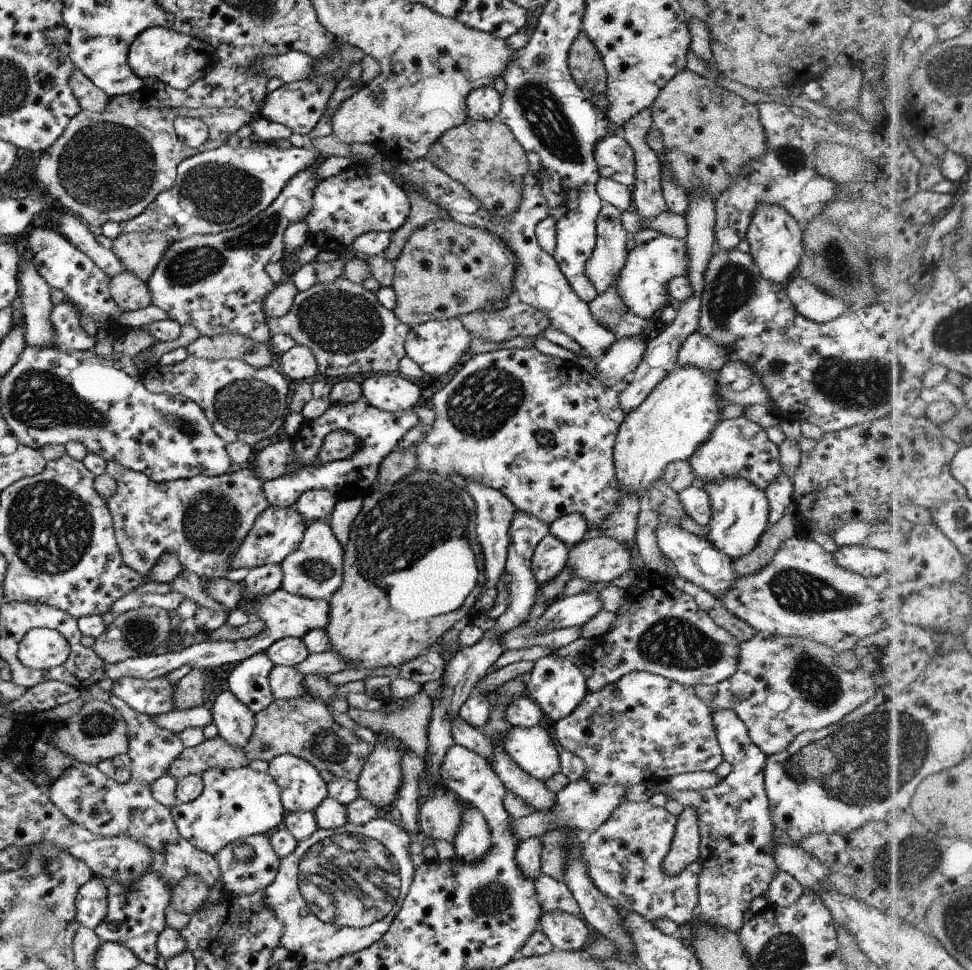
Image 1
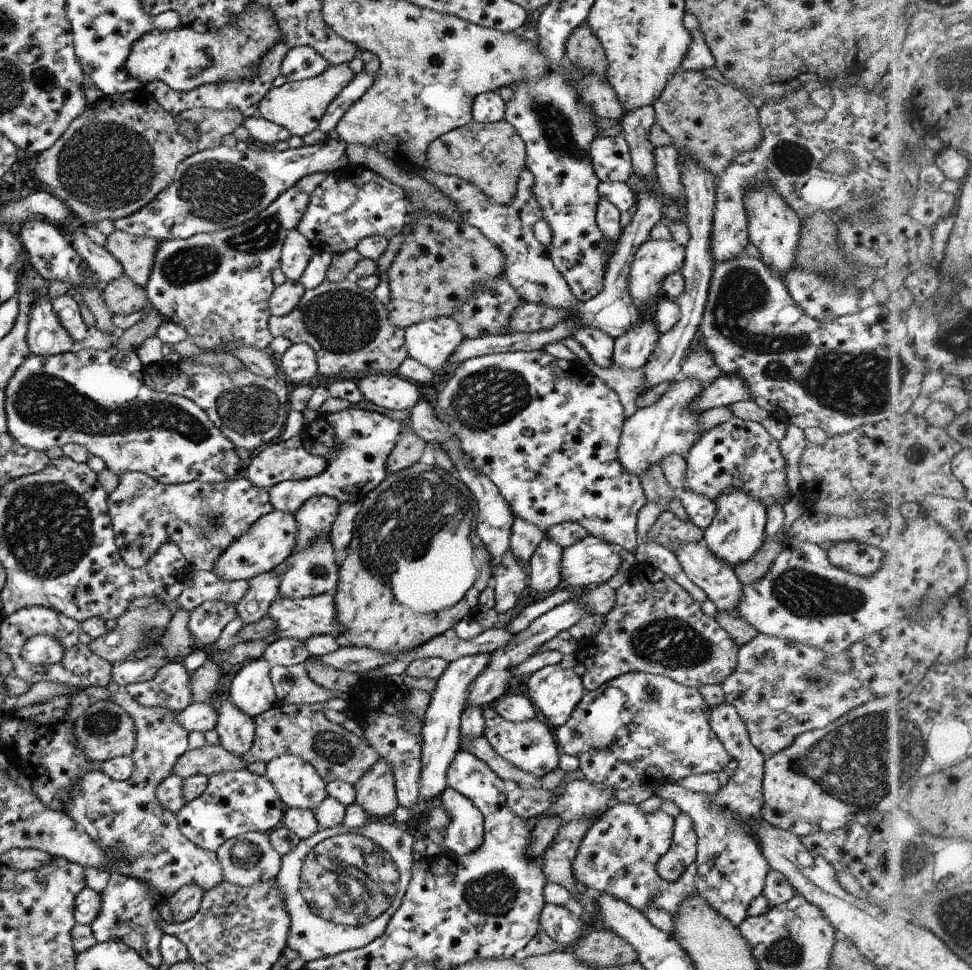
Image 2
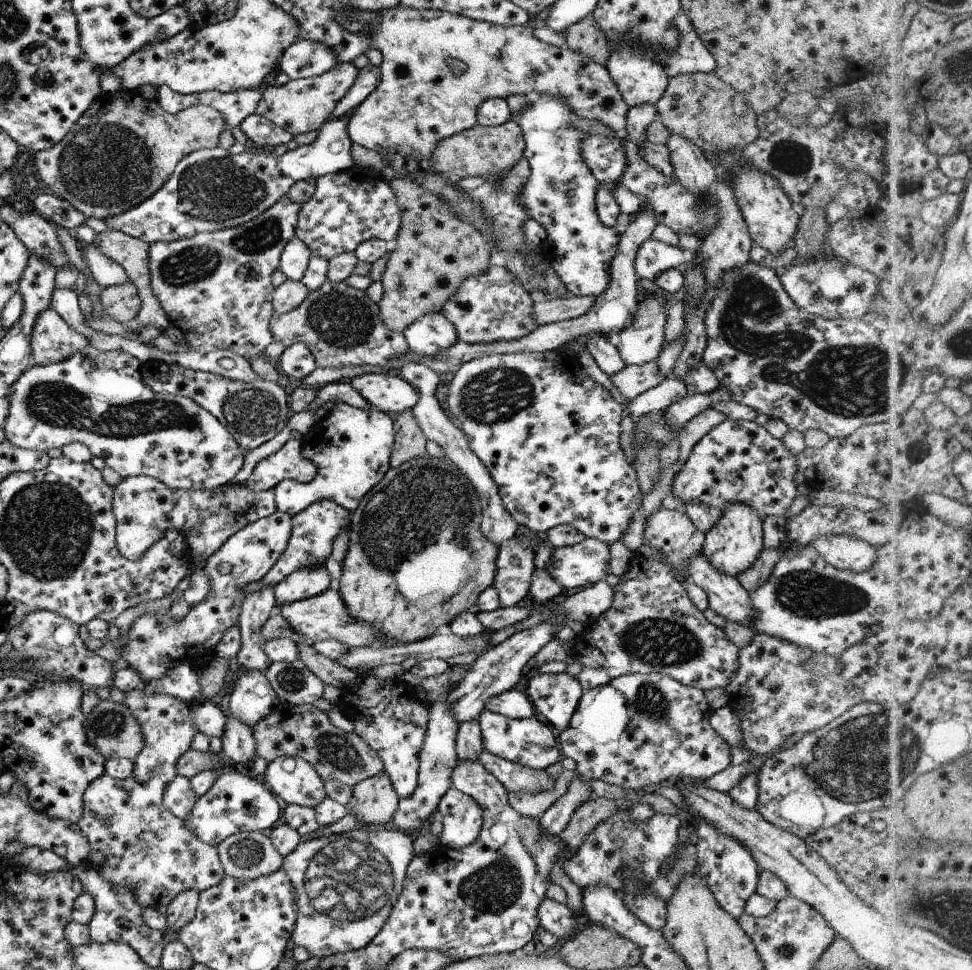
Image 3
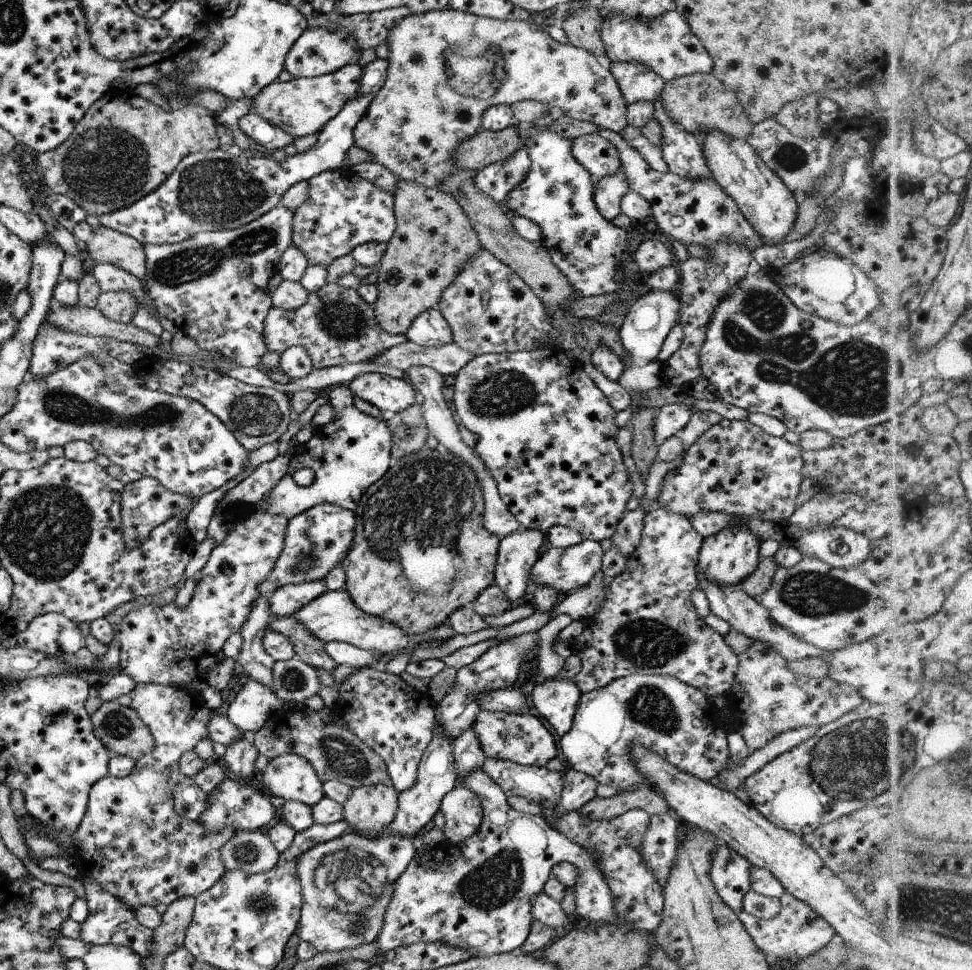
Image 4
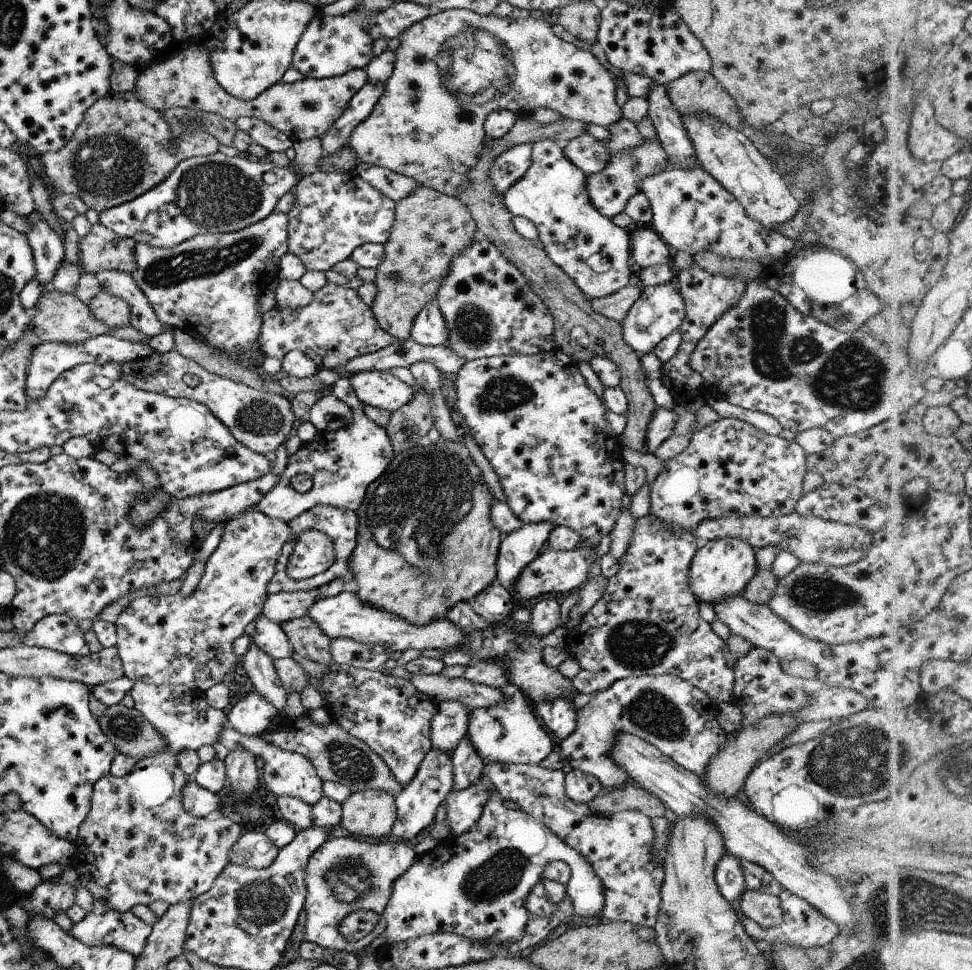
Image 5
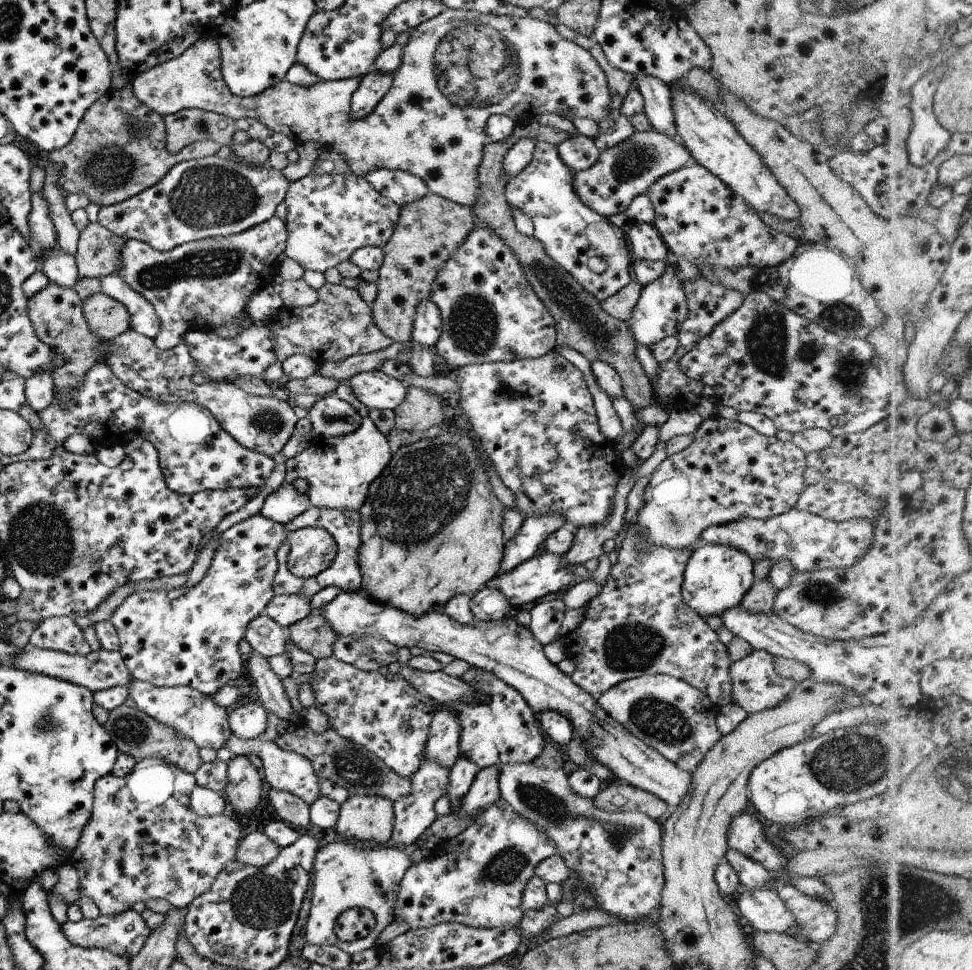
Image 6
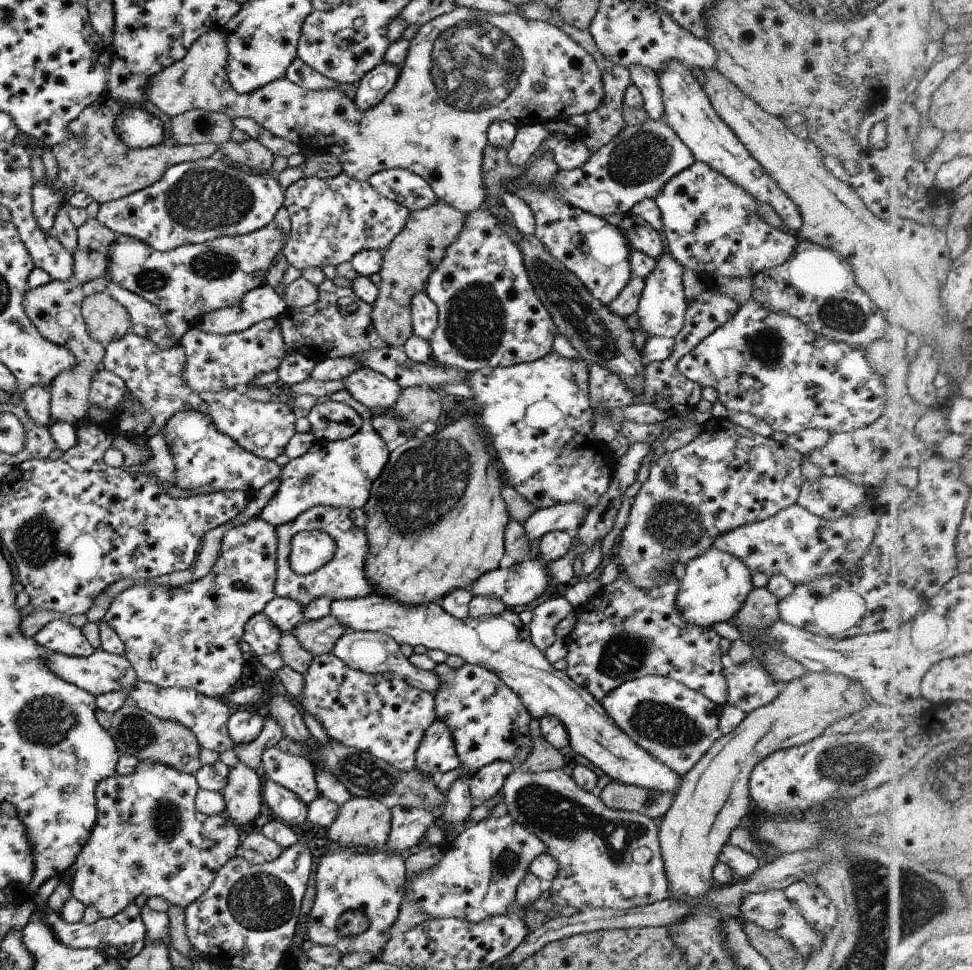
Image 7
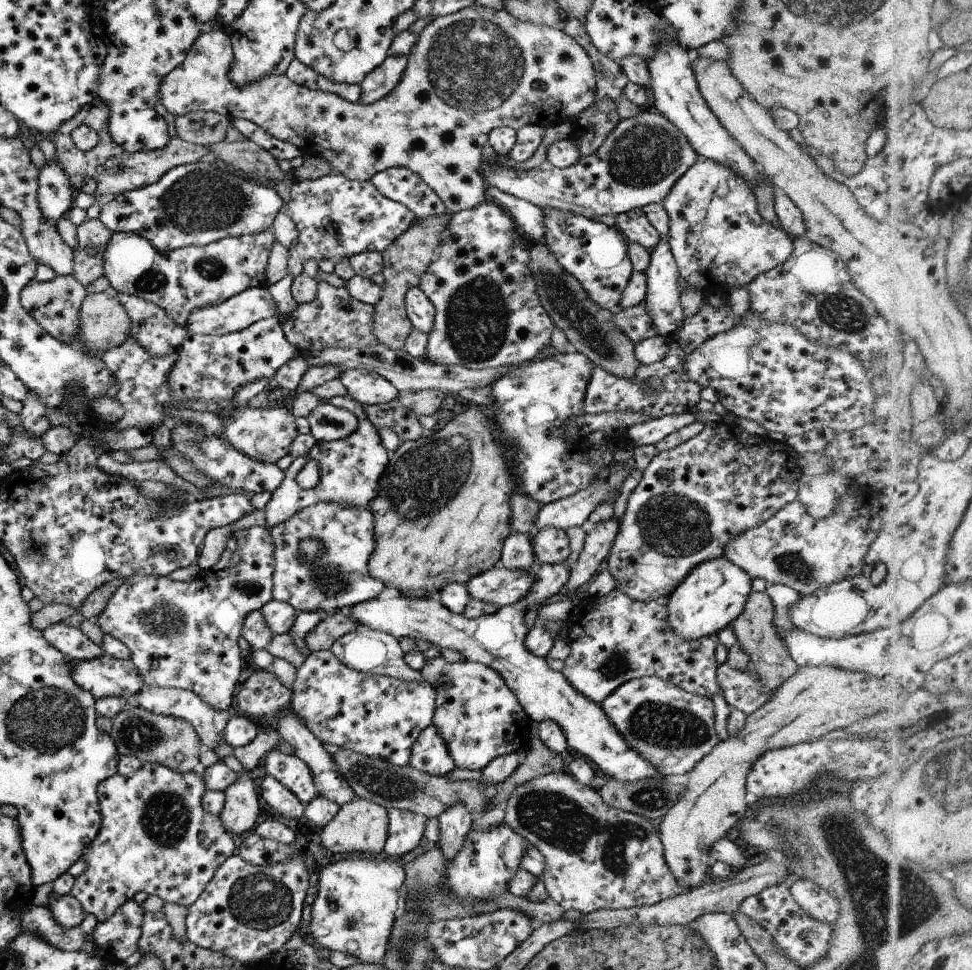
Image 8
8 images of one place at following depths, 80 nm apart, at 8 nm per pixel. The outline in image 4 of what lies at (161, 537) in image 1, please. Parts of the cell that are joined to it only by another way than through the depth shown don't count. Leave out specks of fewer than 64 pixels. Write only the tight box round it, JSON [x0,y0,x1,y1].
[119,477,269,552]

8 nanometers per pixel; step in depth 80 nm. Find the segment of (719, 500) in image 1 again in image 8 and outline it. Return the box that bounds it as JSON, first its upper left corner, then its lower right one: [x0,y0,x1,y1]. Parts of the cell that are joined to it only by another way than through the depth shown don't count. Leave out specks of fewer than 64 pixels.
[667,556,751,640]

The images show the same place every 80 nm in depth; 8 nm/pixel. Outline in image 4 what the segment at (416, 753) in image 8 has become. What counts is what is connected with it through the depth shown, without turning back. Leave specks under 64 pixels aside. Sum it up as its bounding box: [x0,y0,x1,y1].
[434,631,539,738]

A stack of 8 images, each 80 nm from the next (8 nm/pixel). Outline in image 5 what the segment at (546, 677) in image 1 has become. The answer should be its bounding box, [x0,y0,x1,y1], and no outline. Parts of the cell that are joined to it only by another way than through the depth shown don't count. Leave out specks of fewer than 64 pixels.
[531,698,576,742]

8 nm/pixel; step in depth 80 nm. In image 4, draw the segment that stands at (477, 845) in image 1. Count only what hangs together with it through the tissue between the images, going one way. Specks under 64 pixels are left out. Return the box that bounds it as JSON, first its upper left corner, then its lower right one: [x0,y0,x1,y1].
[439,786,482,844]

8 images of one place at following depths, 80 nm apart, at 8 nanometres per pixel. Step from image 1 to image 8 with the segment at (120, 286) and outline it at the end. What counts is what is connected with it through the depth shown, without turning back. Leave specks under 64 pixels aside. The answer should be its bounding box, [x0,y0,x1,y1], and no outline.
[77,291,131,352]

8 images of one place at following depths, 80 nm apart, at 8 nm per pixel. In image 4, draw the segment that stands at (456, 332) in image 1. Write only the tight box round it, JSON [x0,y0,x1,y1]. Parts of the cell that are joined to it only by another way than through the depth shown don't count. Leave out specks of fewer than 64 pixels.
[405,308,452,348]

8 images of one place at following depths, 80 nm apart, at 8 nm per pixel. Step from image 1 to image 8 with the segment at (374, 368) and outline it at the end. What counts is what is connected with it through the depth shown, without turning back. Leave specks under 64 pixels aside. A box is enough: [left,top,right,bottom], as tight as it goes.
[280,281,378,352]

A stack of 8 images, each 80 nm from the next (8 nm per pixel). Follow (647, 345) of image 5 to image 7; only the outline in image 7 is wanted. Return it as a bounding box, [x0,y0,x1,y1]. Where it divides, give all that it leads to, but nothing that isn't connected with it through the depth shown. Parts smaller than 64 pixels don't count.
[635,250,688,339]

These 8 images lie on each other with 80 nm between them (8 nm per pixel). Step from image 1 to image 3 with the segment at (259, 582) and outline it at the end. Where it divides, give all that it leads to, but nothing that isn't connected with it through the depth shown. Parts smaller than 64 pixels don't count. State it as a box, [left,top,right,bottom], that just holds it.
[233,586,274,673]

